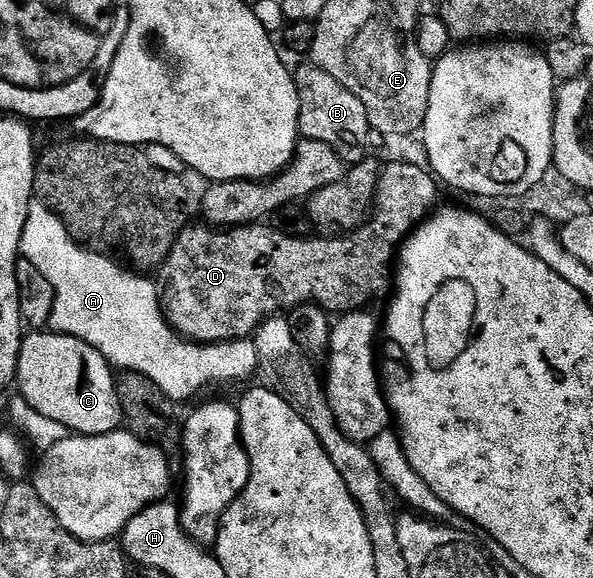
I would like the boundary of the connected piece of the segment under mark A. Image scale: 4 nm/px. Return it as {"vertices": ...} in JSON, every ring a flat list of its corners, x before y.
{"vertices":[[34,201,29,205,27,225,21,238,21,255,51,285,53,294,53,317,51,327,56,334,70,335,95,349,114,368,122,372,137,371,146,375,165,395,172,395,173,402,184,404,185,395,197,395,212,383,237,383,258,374,257,344,252,338,232,339,226,343,195,343,186,341,169,326,161,309,161,293,152,278,132,270,121,272,121,267,105,255,96,255,96,250,76,243,63,221,54,215,44,203]]}

